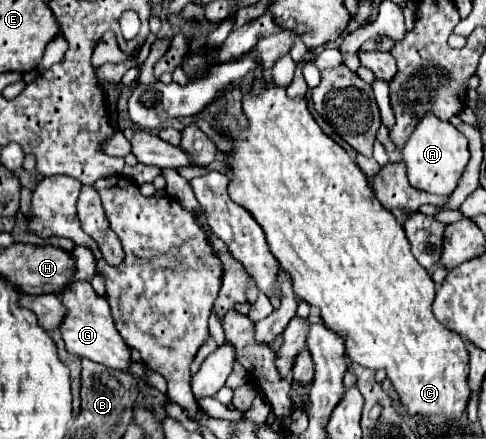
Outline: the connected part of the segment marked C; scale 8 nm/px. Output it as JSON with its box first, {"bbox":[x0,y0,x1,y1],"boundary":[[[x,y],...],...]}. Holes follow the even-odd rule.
{"bbox":[215,66,469,422],"boundary":[[[257,66],[255,70],[251,70],[243,80],[237,80],[233,82],[231,86],[227,86],[225,90],[221,90],[215,100],[219,100],[225,92],[231,92],[239,88],[243,92],[243,98],[241,98],[241,106],[243,106],[243,114],[247,116],[249,124],[247,126],[241,126],[237,124],[237,120],[233,116],[227,116],[225,112],[219,112],[215,116],[215,128],[229,140],[229,148],[225,152],[225,162],[229,166],[229,186],[227,186],[227,192],[229,192],[229,198],[243,206],[253,218],[255,222],[263,228],[265,232],[265,238],[267,238],[267,246],[271,250],[271,254],[277,258],[279,266],[291,276],[291,282],[293,282],[293,290],[295,294],[305,300],[309,306],[319,306],[321,310],[321,320],[323,324],[333,330],[335,334],[339,334],[343,340],[345,340],[345,354],[357,362],[357,364],[363,364],[367,368],[385,368],[387,370],[387,376],[389,380],[393,382],[403,406],[407,408],[407,412],[413,416],[413,414],[419,414],[419,416],[425,416],[429,418],[429,422],[447,422],[449,418],[459,418],[459,414],[463,414],[467,410],[467,400],[469,400],[469,386],[467,386],[467,366],[469,366],[469,354],[467,354],[467,348],[465,348],[465,342],[463,338],[459,338],[459,334],[447,330],[431,312],[431,304],[435,300],[435,284],[431,280],[431,276],[427,274],[427,270],[423,266],[419,266],[419,262],[413,258],[411,254],[411,246],[407,242],[407,236],[405,236],[405,230],[403,226],[395,220],[395,216],[385,208],[381,206],[381,202],[373,196],[373,190],[369,188],[369,182],[365,178],[365,174],[359,170],[359,166],[351,160],[351,156],[335,142],[331,140],[321,128],[319,124],[315,122],[315,118],[311,116],[309,108],[307,108],[307,100],[303,96],[297,96],[297,98],[289,98],[285,94],[285,86],[275,86],[269,78],[265,78],[263,74],[263,68]],[[255,80],[263,80],[265,82],[265,92],[261,94],[251,94],[251,88],[253,88],[253,82]]]}

